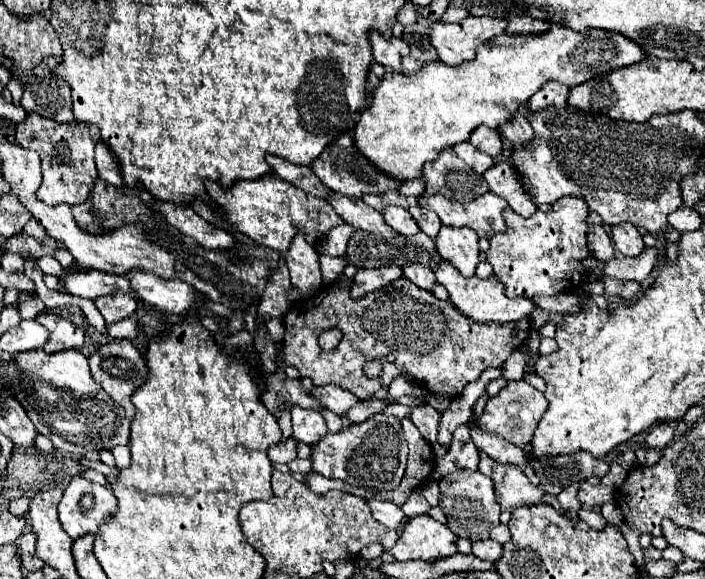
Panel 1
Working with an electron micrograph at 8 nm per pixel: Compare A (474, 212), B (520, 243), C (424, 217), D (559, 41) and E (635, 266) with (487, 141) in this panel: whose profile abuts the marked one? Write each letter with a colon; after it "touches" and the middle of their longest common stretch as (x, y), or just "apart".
A: apart
B: apart
C: apart
D: touches (479, 126)
E: apart

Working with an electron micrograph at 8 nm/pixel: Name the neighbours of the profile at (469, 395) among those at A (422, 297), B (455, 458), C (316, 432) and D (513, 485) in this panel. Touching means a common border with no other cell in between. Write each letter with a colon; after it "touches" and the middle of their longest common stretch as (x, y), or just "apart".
A: touches (475, 381)
B: touches (455, 429)
C: apart
D: apart

